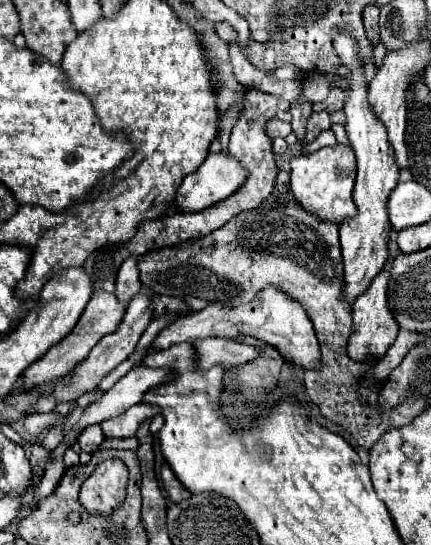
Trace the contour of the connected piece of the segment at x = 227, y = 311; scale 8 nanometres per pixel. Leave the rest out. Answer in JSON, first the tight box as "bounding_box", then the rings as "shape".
{"bounding_box":[155,286,319,368],"shape":[[[277,286],[263,288],[251,302],[241,306],[223,306],[215,302],[209,304],[205,310],[179,316],[173,324],[159,332],[155,344],[159,344],[159,348],[169,348],[171,344],[179,344],[183,340],[197,340],[207,336],[253,336],[265,344],[275,346],[285,356],[285,360],[293,364],[299,364],[303,368],[315,368],[315,364],[319,364],[319,344],[307,312],[301,308],[299,302],[295,302]]]}

